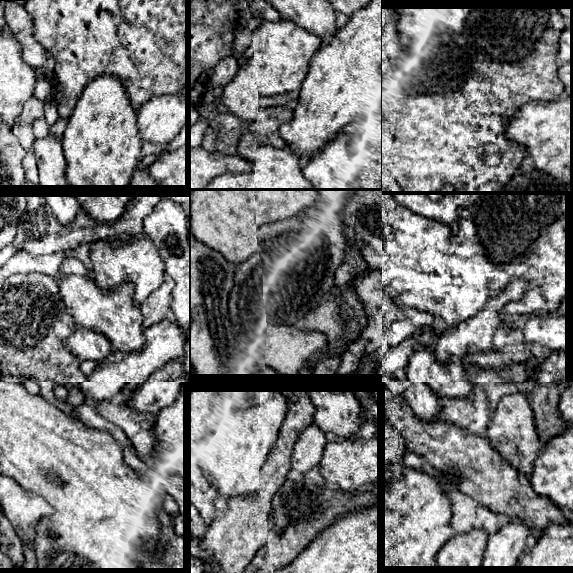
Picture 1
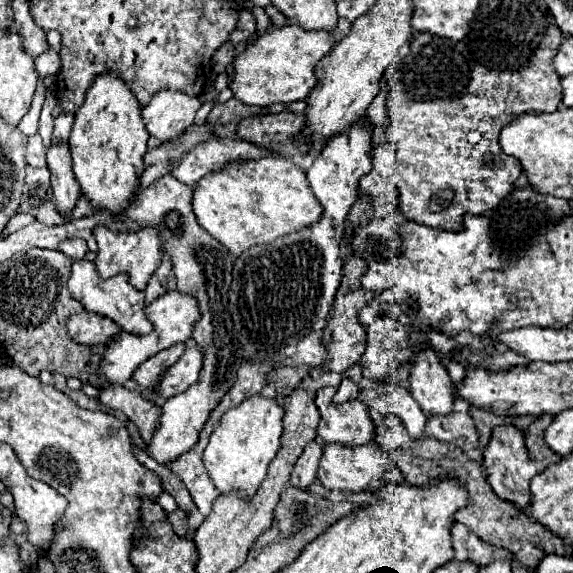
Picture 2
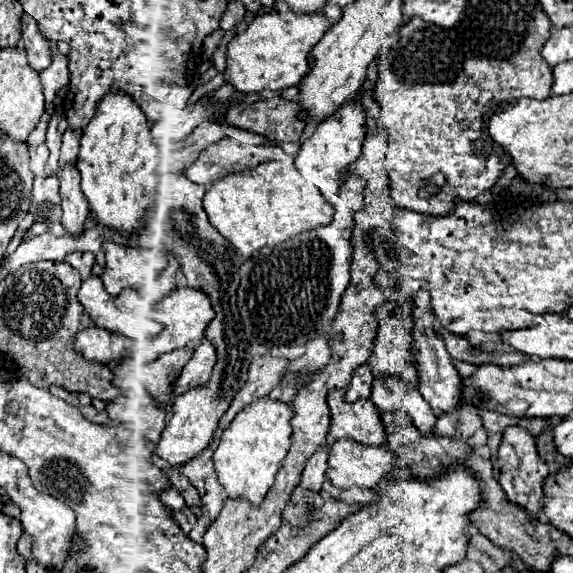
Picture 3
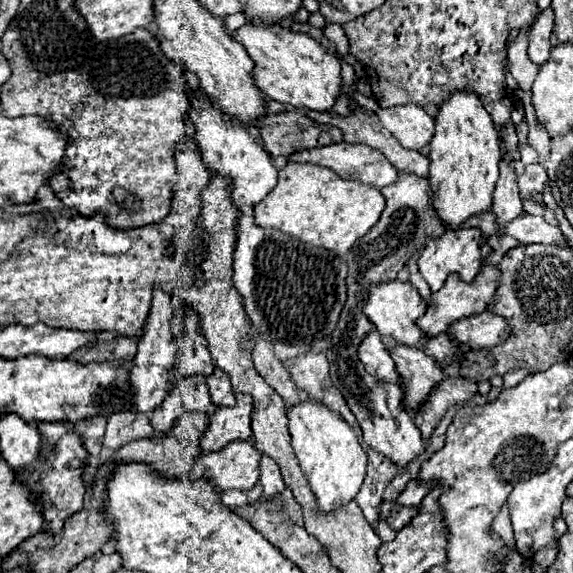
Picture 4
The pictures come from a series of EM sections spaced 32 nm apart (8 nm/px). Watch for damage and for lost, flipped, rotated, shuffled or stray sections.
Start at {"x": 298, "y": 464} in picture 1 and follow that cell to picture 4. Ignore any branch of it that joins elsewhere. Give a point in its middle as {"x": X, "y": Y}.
{"x": 270, "y": 478}

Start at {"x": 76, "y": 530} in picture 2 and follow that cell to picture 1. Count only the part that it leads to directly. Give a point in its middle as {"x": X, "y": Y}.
{"x": 102, "y": 514}

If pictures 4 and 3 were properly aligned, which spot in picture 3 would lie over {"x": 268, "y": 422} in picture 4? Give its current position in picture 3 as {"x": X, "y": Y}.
{"x": 311, "y": 420}

